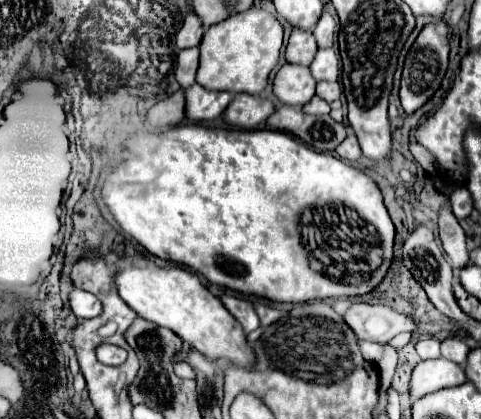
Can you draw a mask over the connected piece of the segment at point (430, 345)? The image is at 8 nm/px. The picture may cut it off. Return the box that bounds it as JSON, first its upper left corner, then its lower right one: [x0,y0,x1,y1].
[416,337,440,359]

